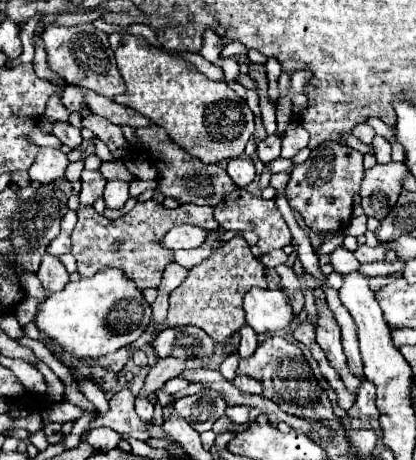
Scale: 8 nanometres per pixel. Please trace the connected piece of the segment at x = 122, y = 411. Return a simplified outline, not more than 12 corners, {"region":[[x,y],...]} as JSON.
{"region":[[130,389],[114,393],[110,411],[92,427],[148,441],[146,423],[134,411]]}

